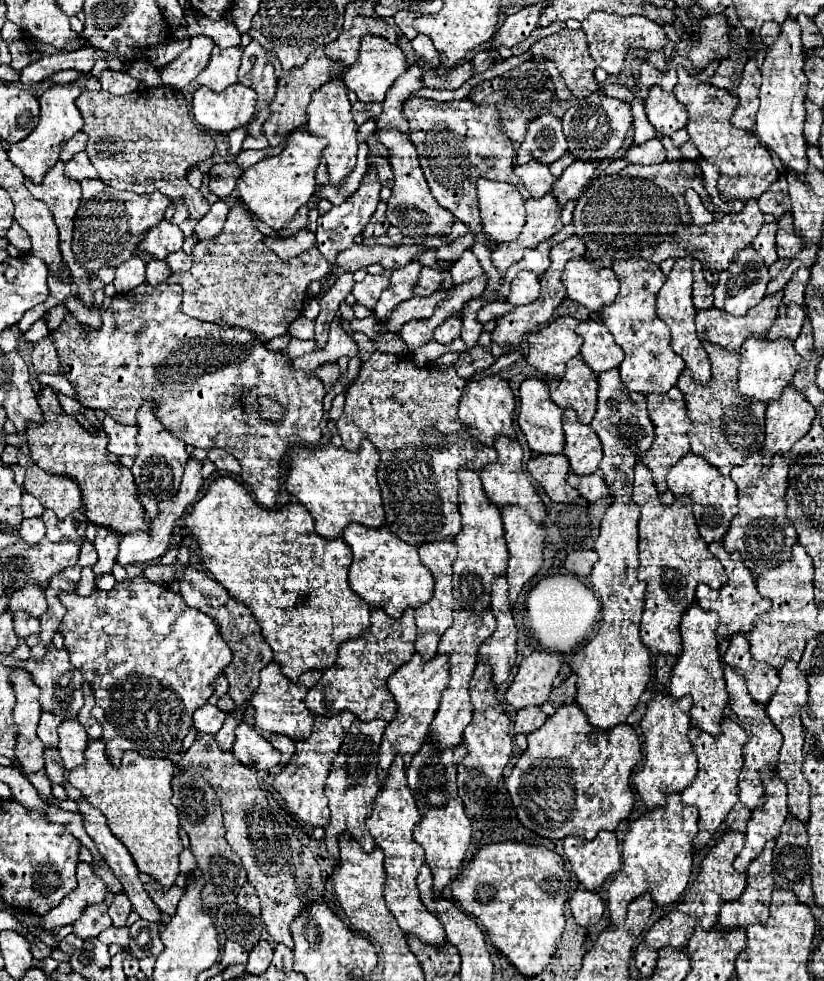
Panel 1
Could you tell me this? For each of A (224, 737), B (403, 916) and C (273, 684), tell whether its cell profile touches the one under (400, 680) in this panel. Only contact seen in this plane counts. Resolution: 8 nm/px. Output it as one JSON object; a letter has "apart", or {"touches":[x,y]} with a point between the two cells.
{"A":"apart","B":{"touches":[391,764]},"C":"apart"}

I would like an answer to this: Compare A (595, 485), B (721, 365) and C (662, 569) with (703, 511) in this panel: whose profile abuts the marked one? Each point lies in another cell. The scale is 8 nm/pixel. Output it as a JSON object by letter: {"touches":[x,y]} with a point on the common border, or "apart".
{"A":"apart","B":{"touches":[709,463]},"C":{"touches":[693,516]}}

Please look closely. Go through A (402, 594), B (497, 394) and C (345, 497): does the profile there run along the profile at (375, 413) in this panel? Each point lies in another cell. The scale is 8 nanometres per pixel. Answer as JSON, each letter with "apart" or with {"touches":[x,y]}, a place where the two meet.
{"A":{"touches":[399,537]},"B":{"touches":[467,426]},"C":{"touches":[376,470]}}

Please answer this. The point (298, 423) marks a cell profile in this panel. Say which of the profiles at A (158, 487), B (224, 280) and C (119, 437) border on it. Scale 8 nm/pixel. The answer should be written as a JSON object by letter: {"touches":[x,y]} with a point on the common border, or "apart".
{"A":{"touches":[159,419]},"B":{"touches":[208,321]},"C":{"touches":[120,421]}}

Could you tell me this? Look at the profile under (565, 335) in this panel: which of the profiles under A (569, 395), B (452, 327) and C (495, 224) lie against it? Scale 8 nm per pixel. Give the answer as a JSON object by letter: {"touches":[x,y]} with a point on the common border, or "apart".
{"A":{"touches":[565,366]},"B":"apart","C":"apart"}

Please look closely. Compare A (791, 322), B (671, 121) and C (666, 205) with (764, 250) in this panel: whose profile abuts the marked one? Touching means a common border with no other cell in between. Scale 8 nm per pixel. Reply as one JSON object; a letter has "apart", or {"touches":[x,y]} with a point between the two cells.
{"A":"apart","B":"apart","C":{"touches":[757,234]}}

